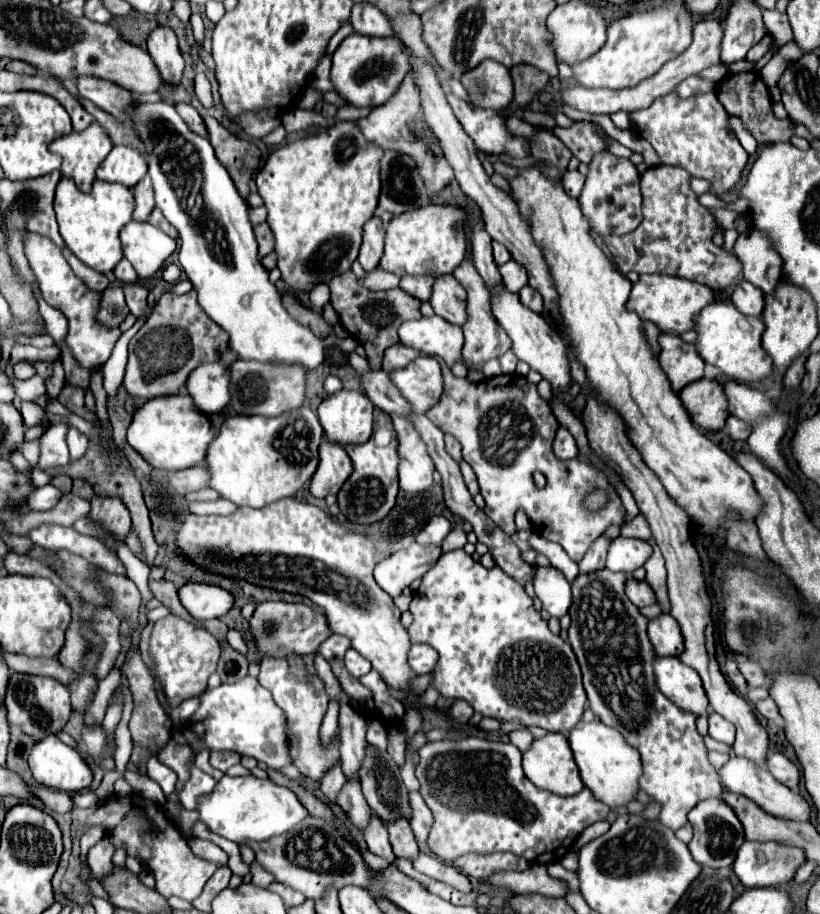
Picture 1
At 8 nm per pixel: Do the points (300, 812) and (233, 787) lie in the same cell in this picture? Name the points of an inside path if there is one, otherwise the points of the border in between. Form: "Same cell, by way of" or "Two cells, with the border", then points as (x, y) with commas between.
Same cell, by way of (290, 821), (260, 797), (247, 795)

